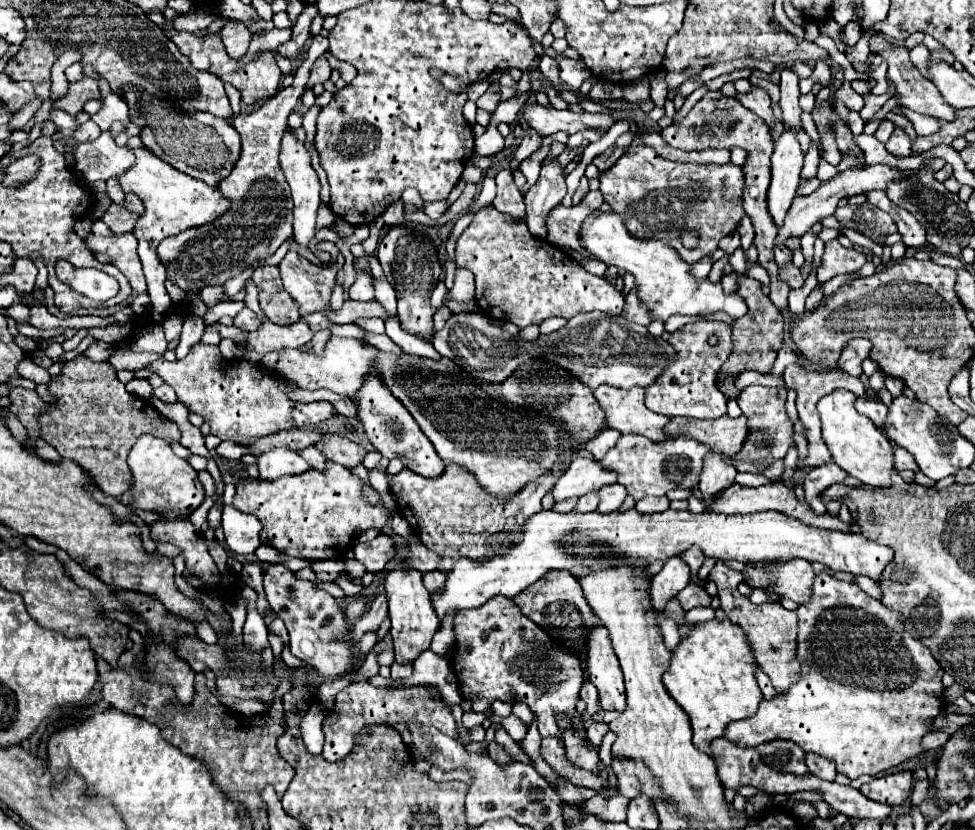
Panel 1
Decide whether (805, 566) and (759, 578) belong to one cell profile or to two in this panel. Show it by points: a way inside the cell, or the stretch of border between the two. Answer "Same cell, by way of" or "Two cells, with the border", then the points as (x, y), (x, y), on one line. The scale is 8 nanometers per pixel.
Same cell, by way of (782, 574)

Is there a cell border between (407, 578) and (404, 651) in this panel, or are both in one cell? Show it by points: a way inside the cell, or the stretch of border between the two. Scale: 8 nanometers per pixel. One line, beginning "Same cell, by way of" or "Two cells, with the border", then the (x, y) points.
Same cell, by way of (404, 635)

